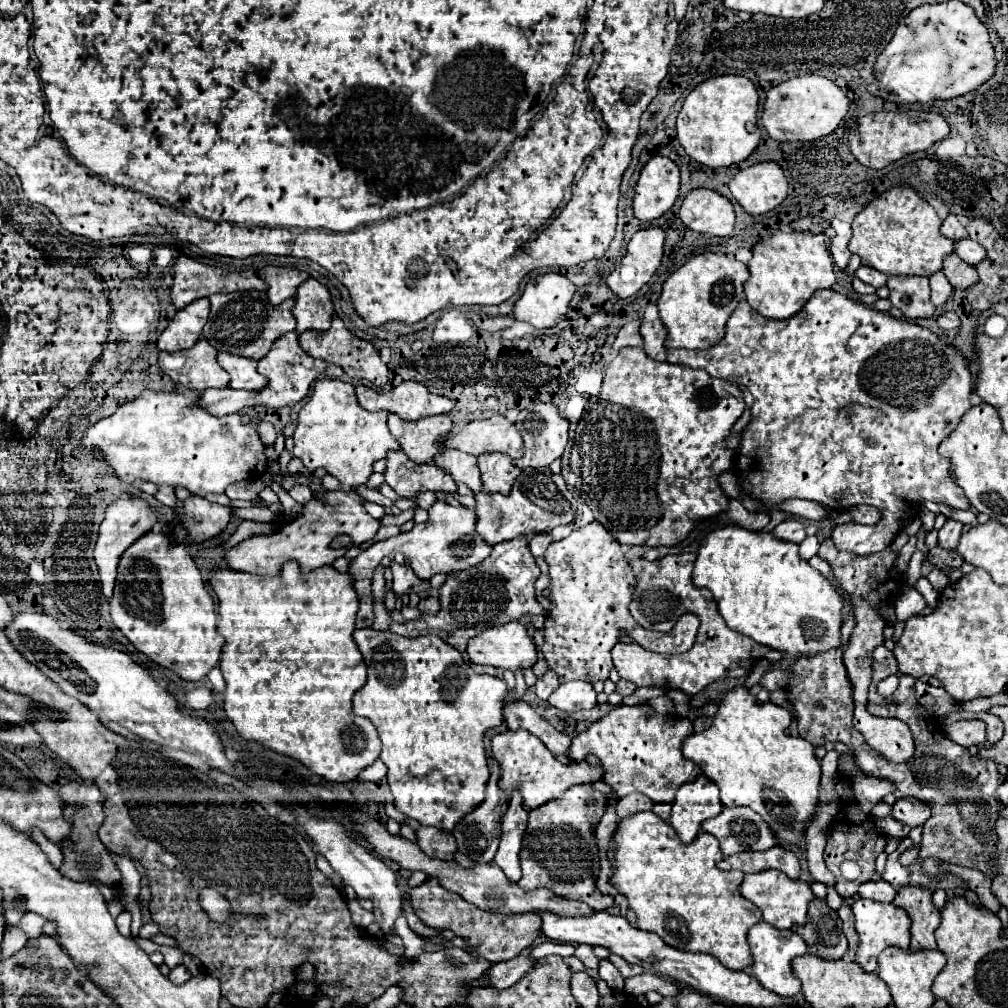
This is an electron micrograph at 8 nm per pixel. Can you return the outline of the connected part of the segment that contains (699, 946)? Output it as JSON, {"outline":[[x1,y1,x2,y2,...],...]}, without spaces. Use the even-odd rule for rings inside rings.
{"outline":[[640,811,624,819,618,819,616,829,612,833,612,841,616,843,616,851,614,851,616,867,610,877,610,883,628,899,628,905,636,913,636,919,638,919,636,925,640,929,660,935,668,945,676,949,710,953,718,957,724,967,732,971,742,971,748,965,752,965,746,933,754,923,762,921,762,913,738,891,738,885,742,883,744,873,722,871,716,867,716,863,724,859,716,837,702,831,696,835,692,843,686,845,680,841,680,837,676,837,676,831,668,821,660,819,652,811]]}

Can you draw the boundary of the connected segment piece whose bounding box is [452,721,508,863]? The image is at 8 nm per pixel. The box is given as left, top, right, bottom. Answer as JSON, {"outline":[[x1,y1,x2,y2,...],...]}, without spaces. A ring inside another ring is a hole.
{"outline":[[502,721,502,725,498,727,492,727,484,733,484,747,486,747,486,757,488,757,488,765,490,765,490,779,488,779,488,785,486,785,486,799,472,811,472,813,466,813,460,823,456,825,456,829,452,831,452,835,456,837,456,843,458,843,458,851,466,857,470,857,472,861,476,863,492,863,494,855,496,855,496,849,498,849,498,843,500,843,500,821,504,817,504,813,508,811,508,801,504,797,504,789,500,789,500,765,496,763,496,759,492,757,492,743,490,743,490,737,498,731,508,731,506,727,506,721]]}

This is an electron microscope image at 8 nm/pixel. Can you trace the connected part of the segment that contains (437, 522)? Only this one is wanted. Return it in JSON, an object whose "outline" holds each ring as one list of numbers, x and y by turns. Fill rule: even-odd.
{"outline":[[436,501,430,507,430,517,426,523,414,525,410,531,398,533,396,537,374,543,372,547,364,549,356,559,350,561,350,573,354,577,354,587,360,599,360,609,356,617,356,627,372,627,374,623,374,597,372,597,372,573,378,567,378,563,384,559,384,555,402,553,406,557,406,563,412,567,412,571,420,579,430,579,436,573,450,573,468,569,472,565,478,565,488,557,492,547,474,531,476,525,476,513,462,506,452,506,444,501]]}

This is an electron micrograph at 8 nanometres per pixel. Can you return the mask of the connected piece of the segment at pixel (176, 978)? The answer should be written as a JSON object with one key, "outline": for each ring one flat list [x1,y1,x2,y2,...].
{"outline":[[176,965,176,967,170,971,170,975,168,975,168,979,170,979,174,985,181,985,191,977,192,973,190,973,184,965]]}

